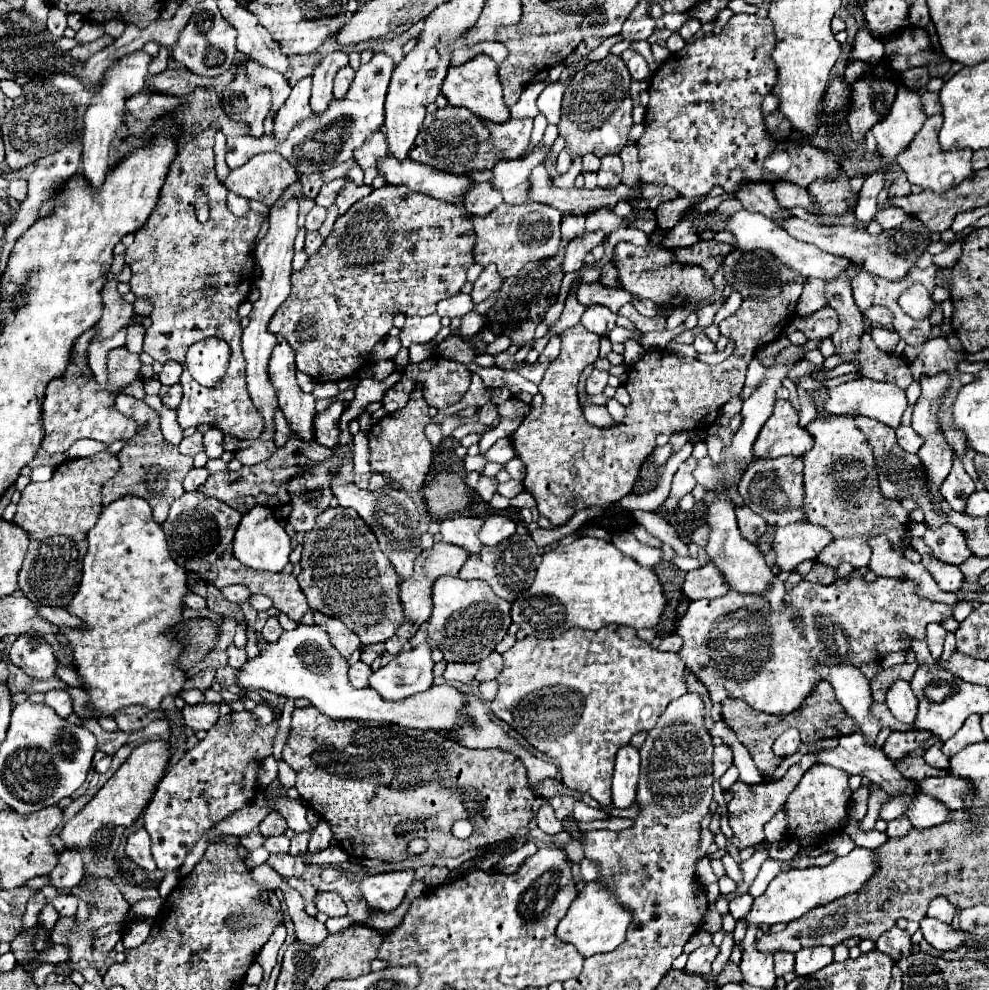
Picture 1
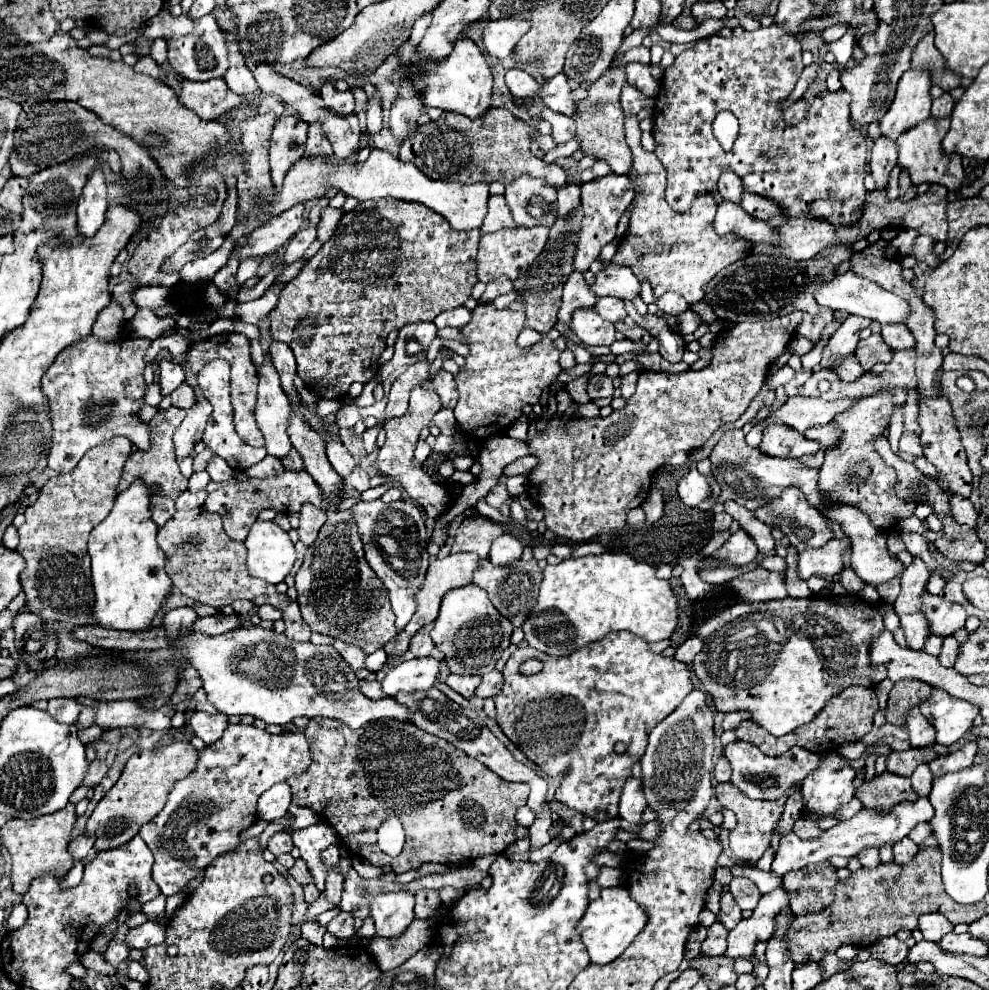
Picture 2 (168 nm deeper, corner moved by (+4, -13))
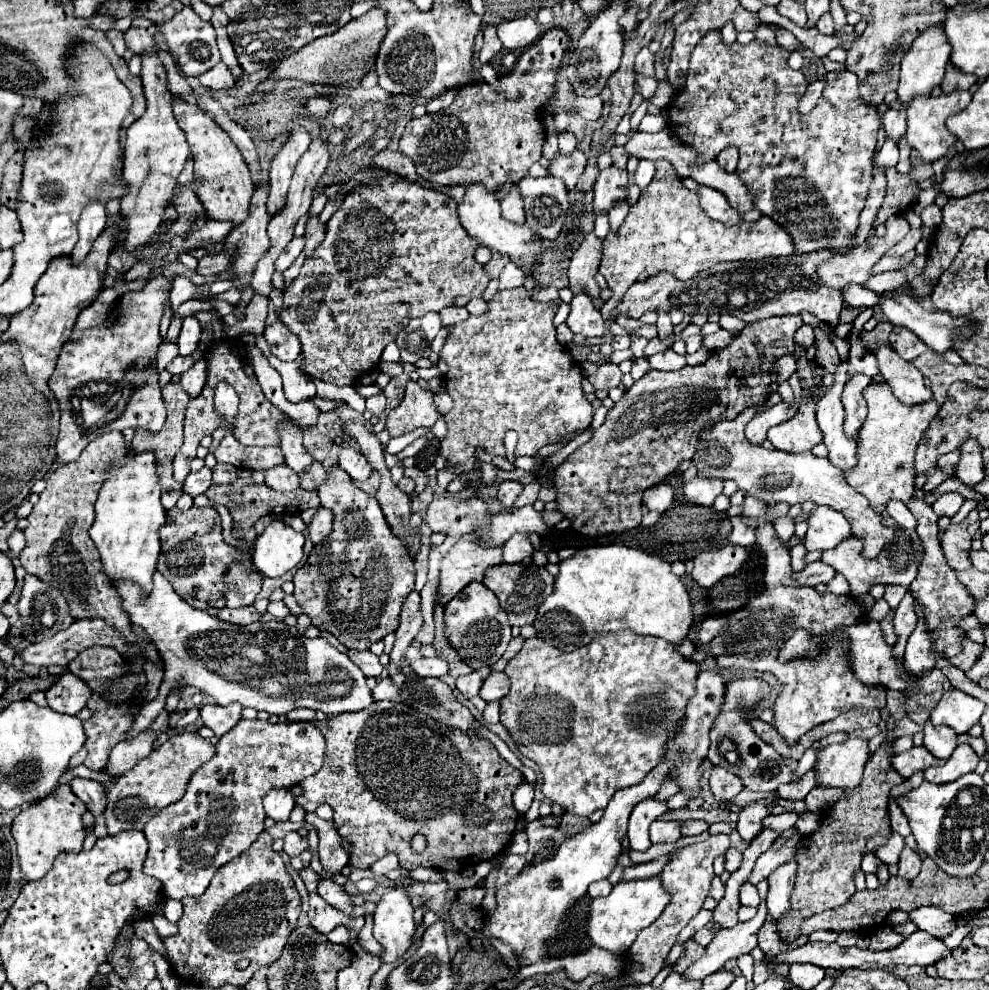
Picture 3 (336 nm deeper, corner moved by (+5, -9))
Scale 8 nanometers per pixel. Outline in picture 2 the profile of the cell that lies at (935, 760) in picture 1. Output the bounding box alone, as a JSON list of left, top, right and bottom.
[912,764,934,796]

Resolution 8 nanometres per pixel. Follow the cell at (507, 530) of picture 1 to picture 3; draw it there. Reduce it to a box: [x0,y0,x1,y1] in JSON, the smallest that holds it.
[503,534,535,564]

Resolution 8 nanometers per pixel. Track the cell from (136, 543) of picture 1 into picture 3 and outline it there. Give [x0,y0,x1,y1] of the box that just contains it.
[89,450,165,590]

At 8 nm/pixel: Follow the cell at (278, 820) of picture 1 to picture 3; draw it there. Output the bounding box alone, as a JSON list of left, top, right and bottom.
[283,832,309,858]

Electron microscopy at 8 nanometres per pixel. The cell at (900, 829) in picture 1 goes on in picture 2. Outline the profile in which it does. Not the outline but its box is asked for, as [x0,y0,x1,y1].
[894,836,918,864]

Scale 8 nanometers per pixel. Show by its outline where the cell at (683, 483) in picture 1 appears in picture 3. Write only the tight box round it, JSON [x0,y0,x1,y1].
[685,476,723,506]

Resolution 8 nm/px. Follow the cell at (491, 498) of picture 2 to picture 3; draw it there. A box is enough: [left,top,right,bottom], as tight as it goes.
[497,480,523,506]

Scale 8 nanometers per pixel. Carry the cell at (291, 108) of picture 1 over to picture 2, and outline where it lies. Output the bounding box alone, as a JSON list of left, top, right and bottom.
[270,116,308,186]

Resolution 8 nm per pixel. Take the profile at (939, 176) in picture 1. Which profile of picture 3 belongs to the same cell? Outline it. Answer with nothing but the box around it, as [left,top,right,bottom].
[907,90,971,162]

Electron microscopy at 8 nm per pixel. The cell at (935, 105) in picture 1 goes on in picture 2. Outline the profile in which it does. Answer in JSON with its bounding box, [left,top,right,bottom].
[930,92,954,118]

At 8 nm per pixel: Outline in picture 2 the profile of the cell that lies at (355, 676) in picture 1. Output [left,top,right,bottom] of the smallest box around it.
[360,680,382,698]

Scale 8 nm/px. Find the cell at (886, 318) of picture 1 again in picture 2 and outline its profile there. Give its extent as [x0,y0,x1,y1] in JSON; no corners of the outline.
[882,324,914,350]

